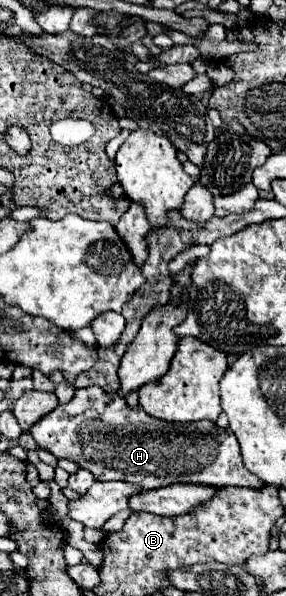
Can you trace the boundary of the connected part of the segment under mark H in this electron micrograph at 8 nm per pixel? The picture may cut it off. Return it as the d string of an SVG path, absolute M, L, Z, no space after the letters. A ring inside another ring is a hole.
M98 385L76 389L74 397L66 405L58 405L50 411L42 421L38 421L28 431L40 449L50 451L60 459L76 461L80 467L88 469L96 481L128 481L140 485L142 489L158 489L172 483L196 483L196 485L212 485L212 487L252 487L262 489L264 483L258 481L242 463L240 447L230 429L218 429L212 421L196 421L196 423L168 423L158 421L144 413L142 407L128 407L120 393L106 393Z

